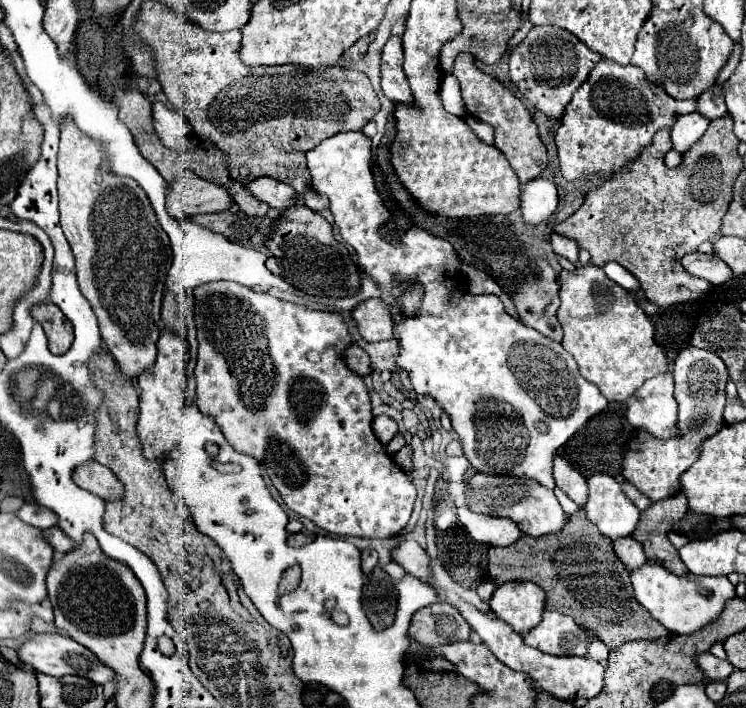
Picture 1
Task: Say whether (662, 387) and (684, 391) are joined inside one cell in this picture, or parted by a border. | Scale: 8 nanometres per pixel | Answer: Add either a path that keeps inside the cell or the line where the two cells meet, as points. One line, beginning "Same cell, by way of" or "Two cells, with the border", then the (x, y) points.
Two cells, with the border (635, 430), (645, 429), (660, 439), (670, 438), (676, 434), (675, 422), (678, 404), (674, 397), (674, 378), (671, 368)

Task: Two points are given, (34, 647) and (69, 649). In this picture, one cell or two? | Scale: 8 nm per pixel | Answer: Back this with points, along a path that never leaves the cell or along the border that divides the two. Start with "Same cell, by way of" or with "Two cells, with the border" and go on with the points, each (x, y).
Same cell, by way of (53, 650)

